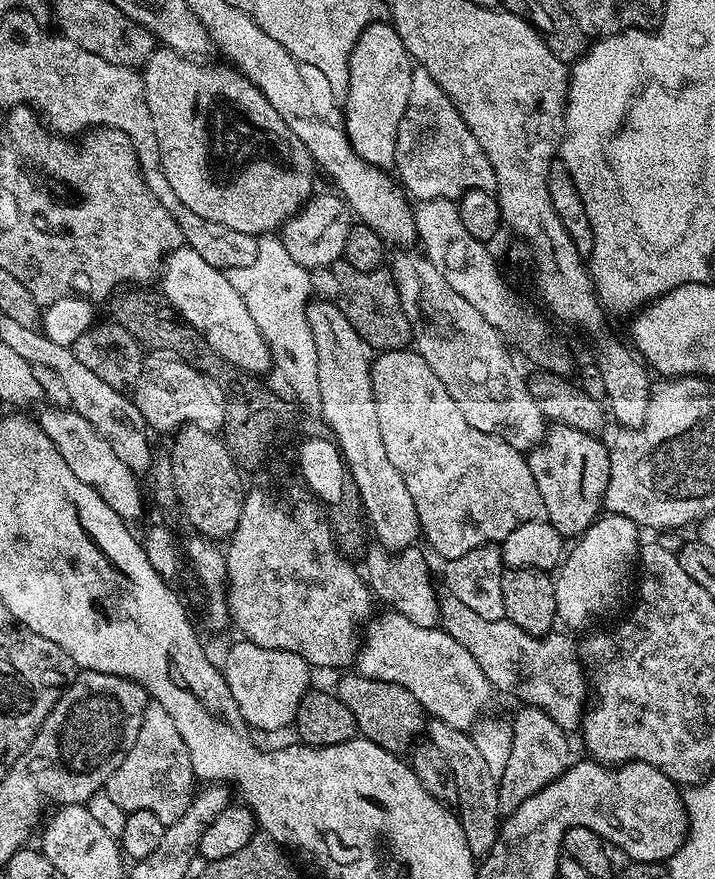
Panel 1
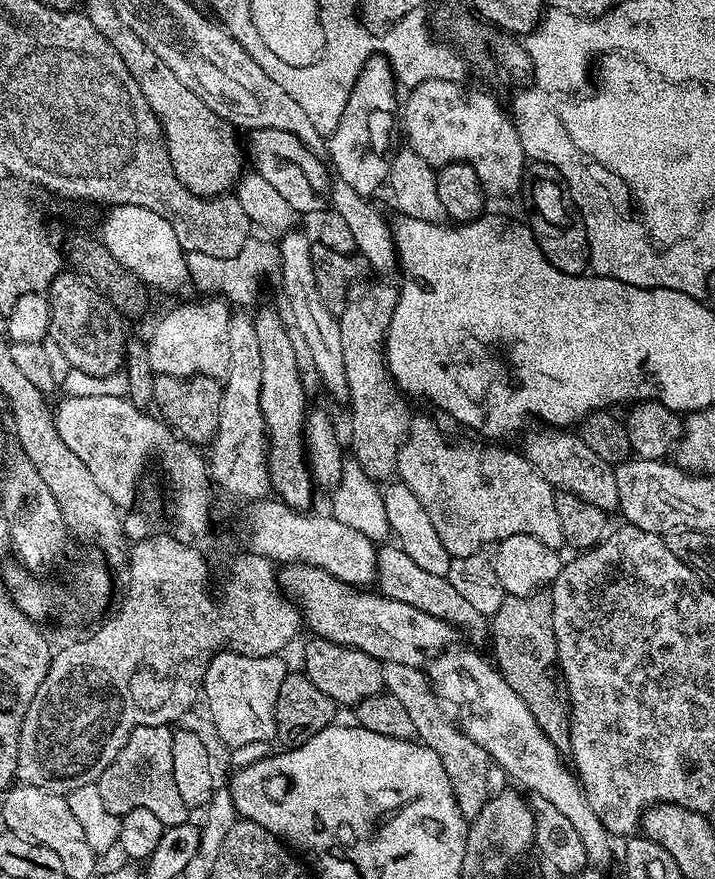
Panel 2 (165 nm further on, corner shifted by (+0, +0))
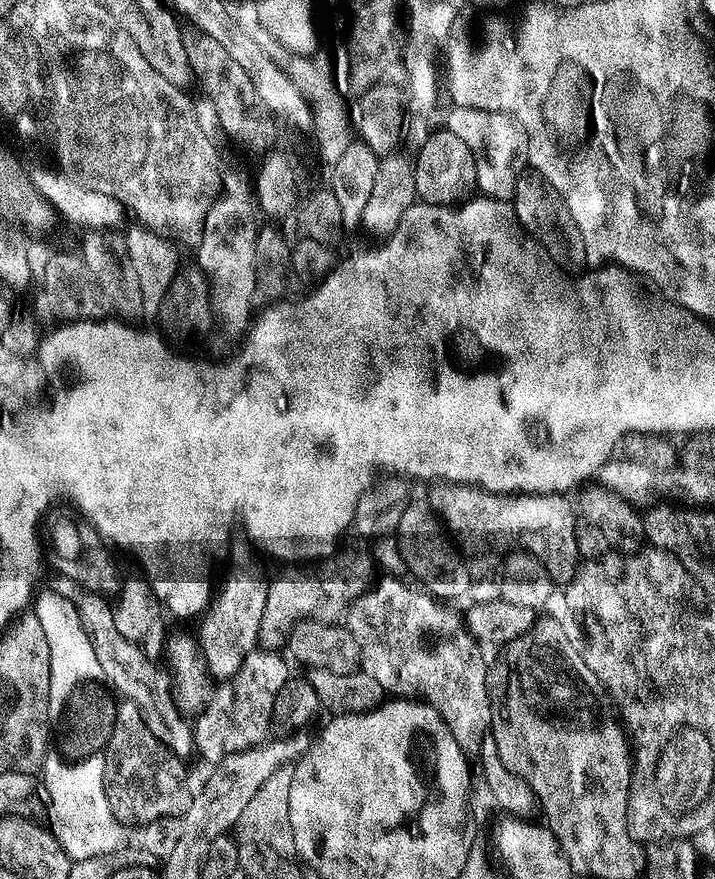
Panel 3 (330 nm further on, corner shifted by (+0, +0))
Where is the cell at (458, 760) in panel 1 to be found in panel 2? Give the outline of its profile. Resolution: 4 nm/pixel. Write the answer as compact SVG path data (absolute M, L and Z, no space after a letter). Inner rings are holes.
M384 664L380 673L387 695L398 698L398 702L402 702L404 709L410 713L419 743L434 750L442 760L442 770L446 770L446 778L450 778L458 810L462 810L465 820L471 822L489 797L486 790L486 770L490 761L486 750L482 750L482 746L478 746L474 738L467 736L449 719L440 703L440 697L420 668L411 668L405 664Z

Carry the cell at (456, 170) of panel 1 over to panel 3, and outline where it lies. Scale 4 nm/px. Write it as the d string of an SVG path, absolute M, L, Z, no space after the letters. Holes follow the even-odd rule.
M453 107L451 111L446 131L454 134L454 138L460 138L474 154L477 189L489 200L511 201L518 175L516 159L519 156L521 159L526 148L519 124L506 112L457 107Z

